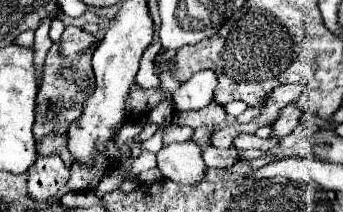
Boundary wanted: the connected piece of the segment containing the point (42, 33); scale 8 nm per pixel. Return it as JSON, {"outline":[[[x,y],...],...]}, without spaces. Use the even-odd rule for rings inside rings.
{"outline":[[[44,18],[42,24],[36,28],[36,40],[34,40],[34,46],[36,46],[34,64],[36,64],[38,72],[42,72],[42,64],[44,64],[46,52],[48,52],[50,46],[52,46],[52,40],[50,40],[50,36],[48,36],[48,30],[50,30],[50,18]]]}

